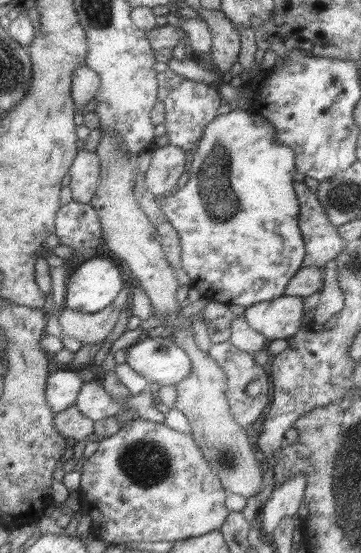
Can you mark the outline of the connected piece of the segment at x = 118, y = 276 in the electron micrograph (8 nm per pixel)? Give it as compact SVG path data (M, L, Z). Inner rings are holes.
M95 256L68 273L64 307L81 312L101 312L127 283L111 256Z

